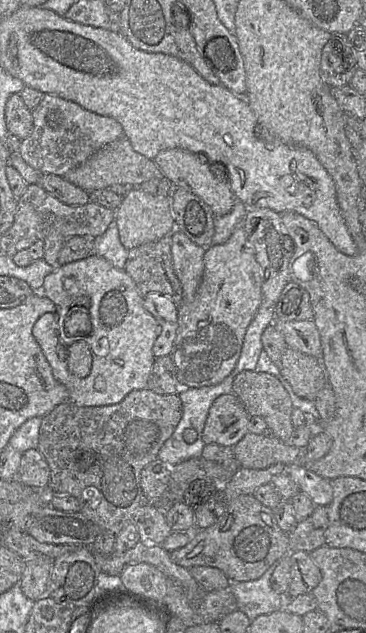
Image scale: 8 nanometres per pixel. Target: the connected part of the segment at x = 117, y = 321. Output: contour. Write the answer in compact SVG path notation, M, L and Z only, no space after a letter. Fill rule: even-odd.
M94 254L82 260L58 266L44 278L41 294L56 305L56 313L45 313L35 322L32 334L49 362L53 376L69 391L68 401L77 406L106 406L121 402L133 390L147 388L155 357L153 346L161 326L144 307L144 296L133 279L106 259ZM78 305L88 310L92 329L84 337L68 336L65 323ZM86 341L92 354L88 376L79 378L68 369L70 342Z

